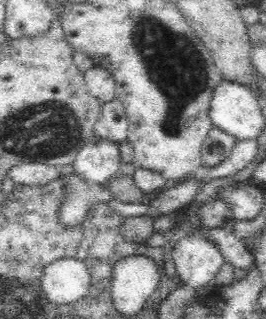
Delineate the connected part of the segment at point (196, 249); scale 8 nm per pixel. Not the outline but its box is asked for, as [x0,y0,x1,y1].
[172,234,225,290]

